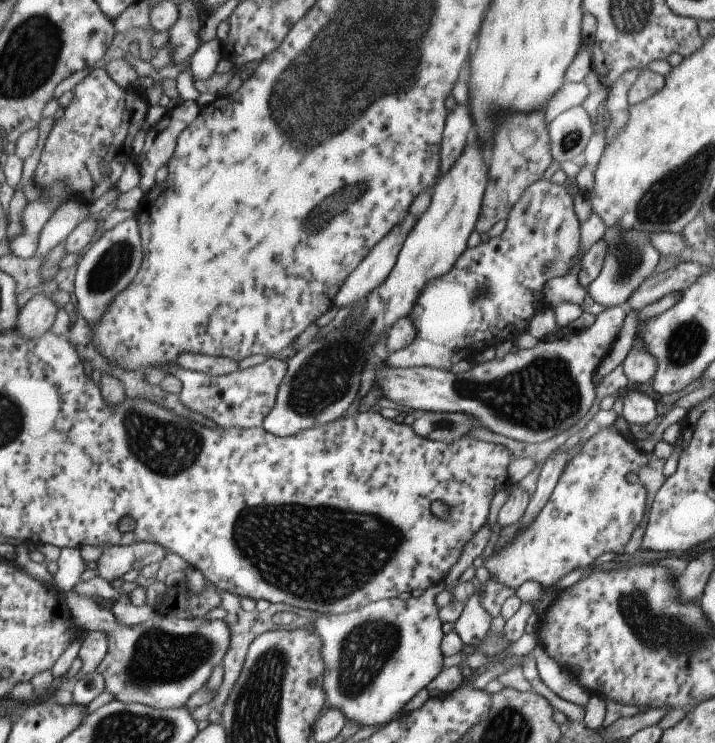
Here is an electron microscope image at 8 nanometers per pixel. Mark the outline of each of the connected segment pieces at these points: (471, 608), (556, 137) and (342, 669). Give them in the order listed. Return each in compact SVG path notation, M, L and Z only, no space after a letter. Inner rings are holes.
M479 588L467 600L460 618L455 622L455 631L463 644L479 646L484 642L493 614L479 603Z
M578 105L556 116L549 124L551 153L559 163L580 161L593 135L588 112Z
M443 581L425 589L418 597L408 600L390 598L368 604L350 614L320 615L312 626L322 643L321 655L325 662L326 672L323 678L323 689L326 702L330 709L340 709L347 720L353 720L363 726L376 726L388 722L396 712L419 690L427 688L428 684L438 676L444 668L441 640L443 622L439 619L439 608L435 603L438 593L445 589Z

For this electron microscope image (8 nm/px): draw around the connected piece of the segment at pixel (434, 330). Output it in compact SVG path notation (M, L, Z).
M567 178L563 184L552 183L549 180L540 179L539 181L531 184L522 193L519 201L512 207L510 214L506 218L506 224L504 232L501 232L498 236L490 237L488 242L481 242L475 247L467 249L458 257L458 260L454 263L452 270L439 276L438 278L429 280L422 292L418 295L415 300L414 306L409 312L409 317L412 319L414 328L416 329L416 336L414 340L402 350L390 353L385 360L389 367L394 368L404 368L404 367L434 367L440 368L445 371L450 371L453 364L456 364L462 359L474 359L481 351L488 347L495 347L499 343L511 340L517 340L527 328L537 312L543 310L545 306L544 303L544 291L545 286L550 279L556 277L563 277L566 273L571 270L570 264L571 259L576 254L578 248L580 248L580 222L577 219L574 207L573 207L573 196L570 194L570 187L574 186L576 183L575 178Z

